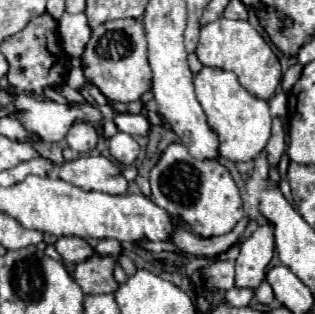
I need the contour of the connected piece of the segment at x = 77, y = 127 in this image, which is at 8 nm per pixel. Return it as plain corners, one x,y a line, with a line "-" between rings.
76,122
66,136
68,146
78,152
78,154
88,154
90,150
94,150
96,142
98,142
98,132
92,124
88,122

